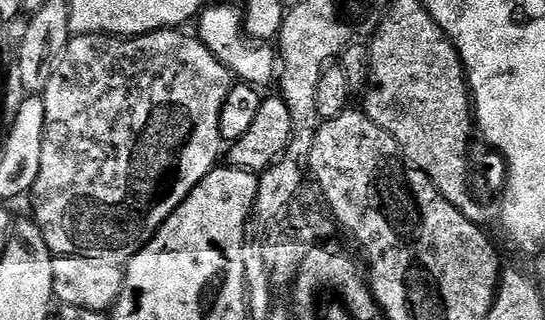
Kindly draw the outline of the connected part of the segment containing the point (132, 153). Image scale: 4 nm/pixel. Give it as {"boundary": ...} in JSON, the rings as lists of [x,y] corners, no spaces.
{"boundary":[[[161,28],[158,32],[148,32],[142,36],[79,36],[70,39],[65,57],[59,62],[51,82],[43,89],[45,102],[45,137],[43,138],[43,154],[39,158],[39,178],[35,178],[33,191],[33,212],[36,223],[40,224],[47,246],[57,256],[86,256],[110,260],[112,264],[124,265],[175,214],[175,210],[203,182],[208,172],[218,167],[223,156],[220,118],[223,104],[235,83],[235,77],[226,64],[221,64],[215,54],[196,35],[188,36],[181,28]]]}

